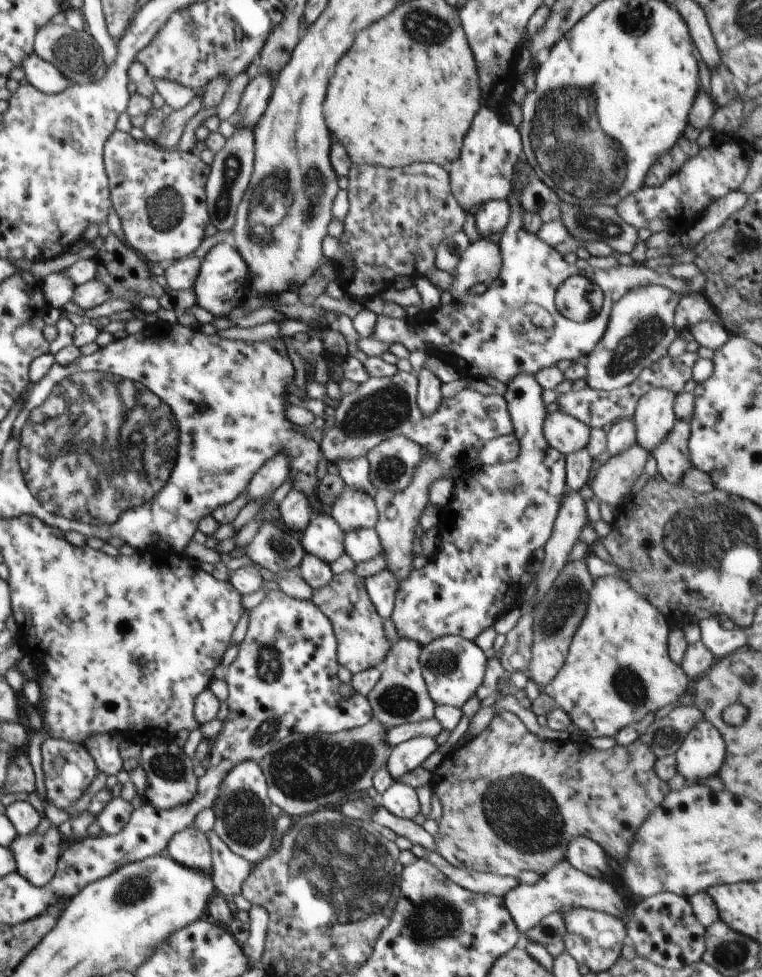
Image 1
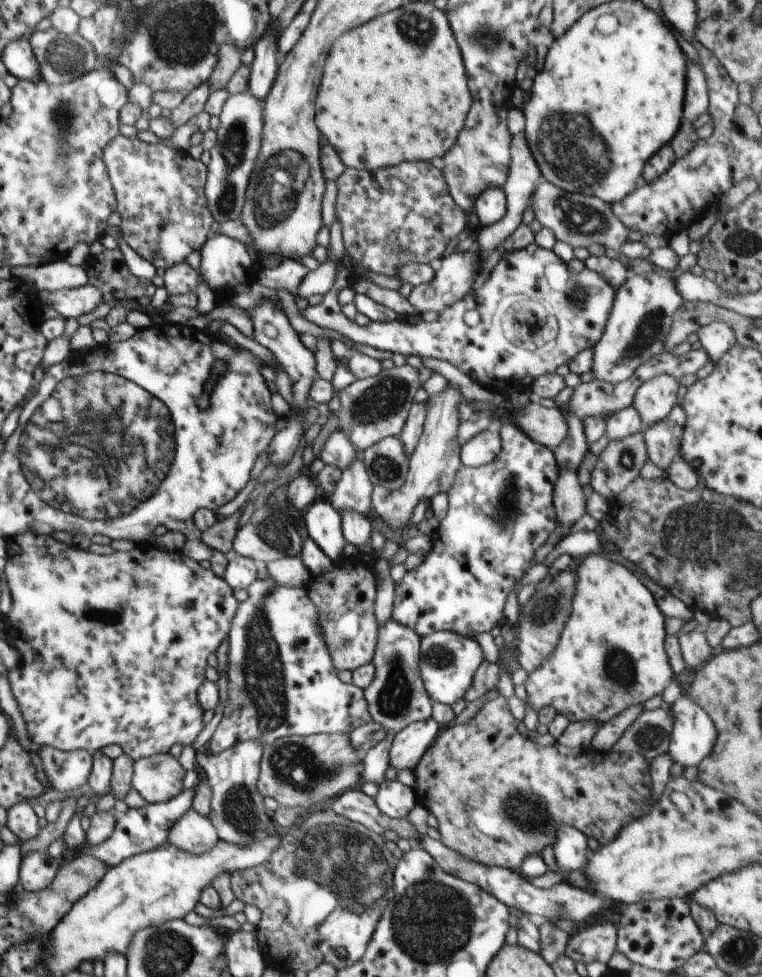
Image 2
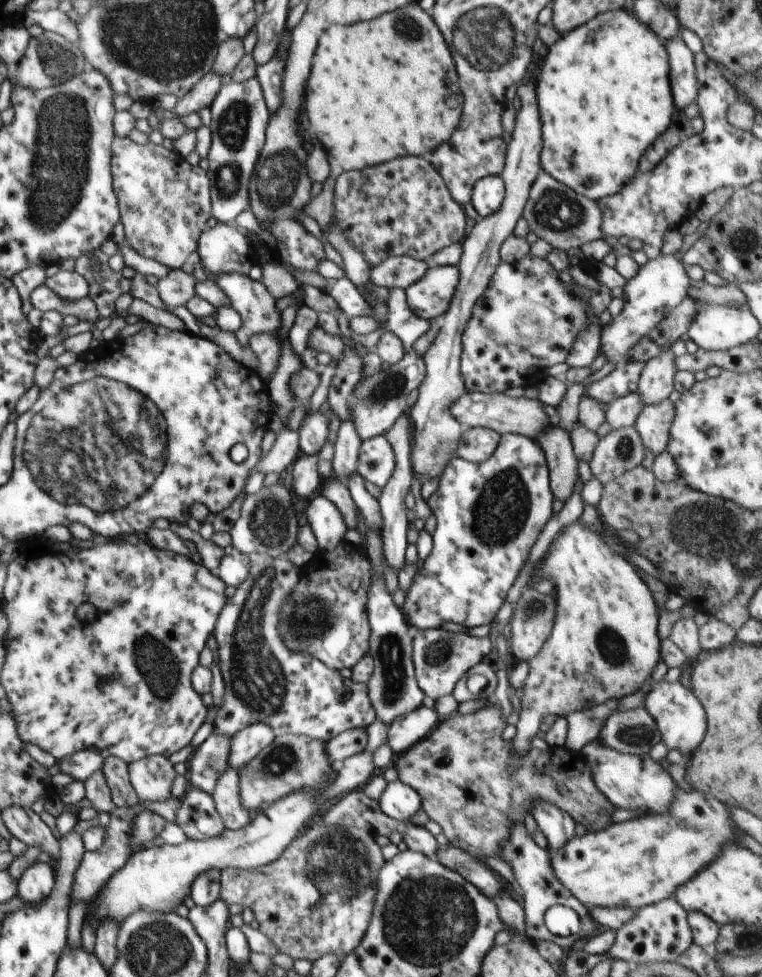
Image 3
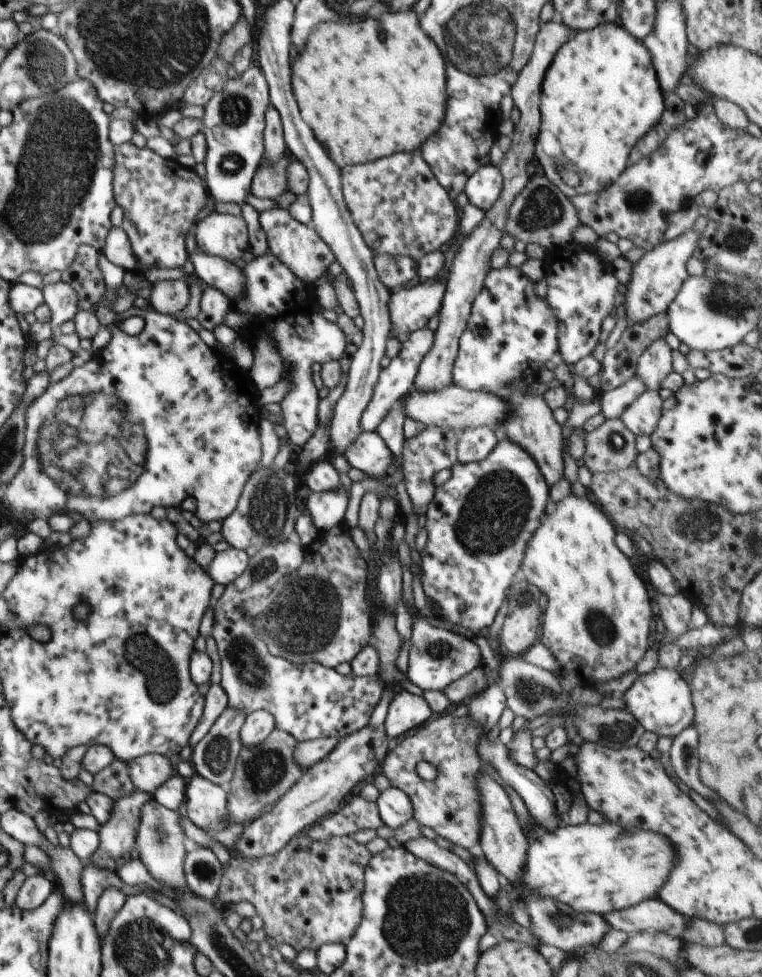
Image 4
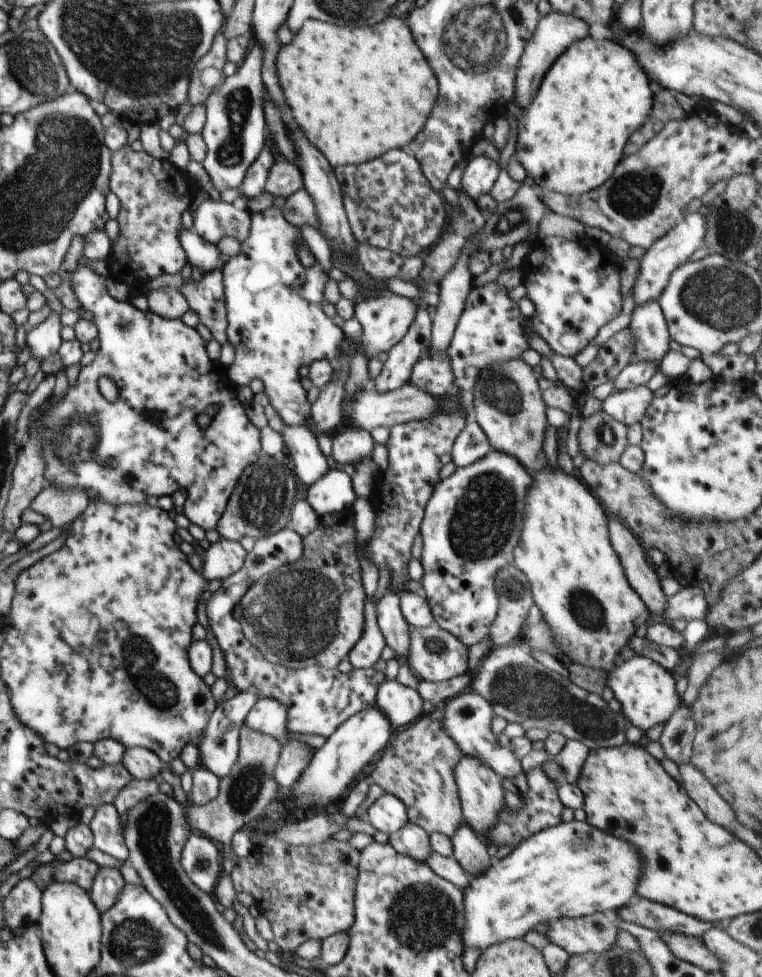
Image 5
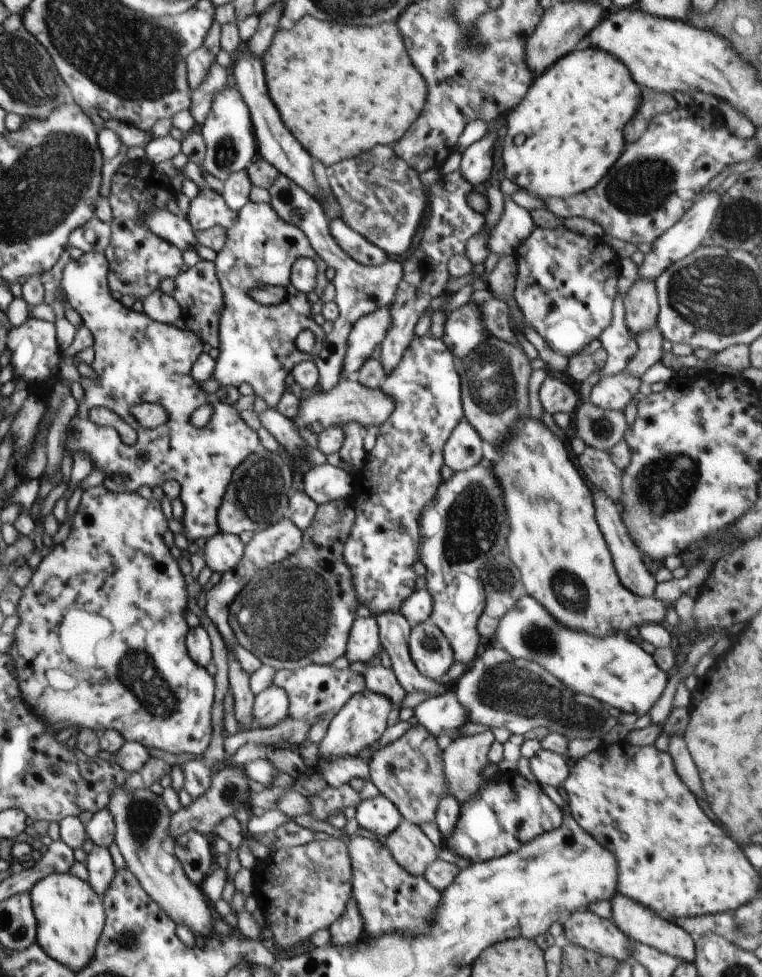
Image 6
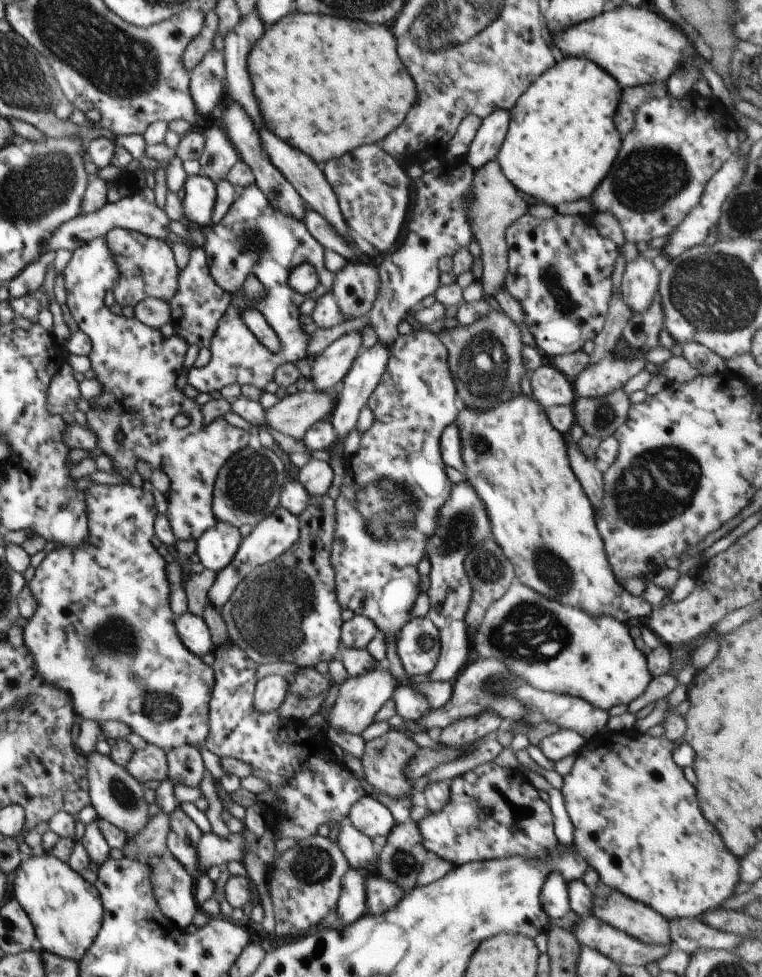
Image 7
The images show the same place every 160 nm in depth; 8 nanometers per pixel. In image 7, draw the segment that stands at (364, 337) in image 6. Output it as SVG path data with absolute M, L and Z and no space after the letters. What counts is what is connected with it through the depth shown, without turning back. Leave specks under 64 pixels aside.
M352 331L332 342L322 353L312 356L309 360L313 372L311 381L317 391L338 389L363 348L362 334Z

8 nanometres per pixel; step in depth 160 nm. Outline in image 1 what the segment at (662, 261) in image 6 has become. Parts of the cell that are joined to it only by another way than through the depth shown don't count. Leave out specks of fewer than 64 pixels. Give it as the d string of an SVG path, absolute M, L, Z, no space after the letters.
M648 284L630 288L626 294L612 306L609 322L604 337L596 344L596 348L583 359L586 366L586 384L598 391L614 391L632 385L644 368L660 358L668 355L668 348L678 337L674 326L675 311L681 298L670 288L661 285Z

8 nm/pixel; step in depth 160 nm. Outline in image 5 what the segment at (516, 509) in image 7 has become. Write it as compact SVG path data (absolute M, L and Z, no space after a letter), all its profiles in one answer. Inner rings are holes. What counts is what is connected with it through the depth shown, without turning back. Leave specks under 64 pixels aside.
M549 464L544 471L548 470L551 470L548 480L538 482L534 479L527 492L526 520L522 538L513 552L513 564L530 580L533 601L552 628L552 636L556 638L556 644L560 644L558 650L588 668L611 671L619 658L625 656L623 648L630 637L636 635L638 627L648 620L650 610L626 578L609 537L609 517L596 496L575 475L566 475L562 469L554 472ZM700 585L683 587L680 592L667 598L667 607L663 618L666 621L684 618L684 620L699 620L706 622L709 604L705 591Z

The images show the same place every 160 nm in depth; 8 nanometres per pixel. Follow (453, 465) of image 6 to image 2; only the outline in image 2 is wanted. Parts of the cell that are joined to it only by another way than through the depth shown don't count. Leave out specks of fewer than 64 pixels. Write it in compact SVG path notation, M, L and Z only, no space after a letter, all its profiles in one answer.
M487 429L470 438L460 448L460 460L466 467L479 468L489 464L500 454L502 442L498 429Z

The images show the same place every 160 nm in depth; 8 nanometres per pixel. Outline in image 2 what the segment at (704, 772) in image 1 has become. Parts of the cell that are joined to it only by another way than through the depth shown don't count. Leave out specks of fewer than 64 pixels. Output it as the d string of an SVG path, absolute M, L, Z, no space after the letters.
M681 695L669 707L674 724L668 754L673 762L678 762L684 768L698 767L716 744L716 728L708 714L688 695Z

